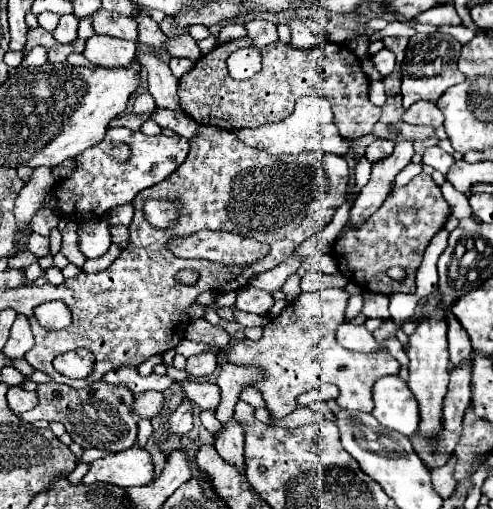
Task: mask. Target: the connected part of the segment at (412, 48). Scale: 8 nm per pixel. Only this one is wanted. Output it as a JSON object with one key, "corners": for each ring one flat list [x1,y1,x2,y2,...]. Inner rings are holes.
{"corners":[[417,33,415,37,409,39,405,59,401,63,401,73,403,73,403,83,401,83,401,93,403,93,403,107,411,107,419,99,427,101,437,101,449,87,457,85,463,81,461,71,457,69,457,59,461,53,461,43,457,43,451,35,447,33]]}

